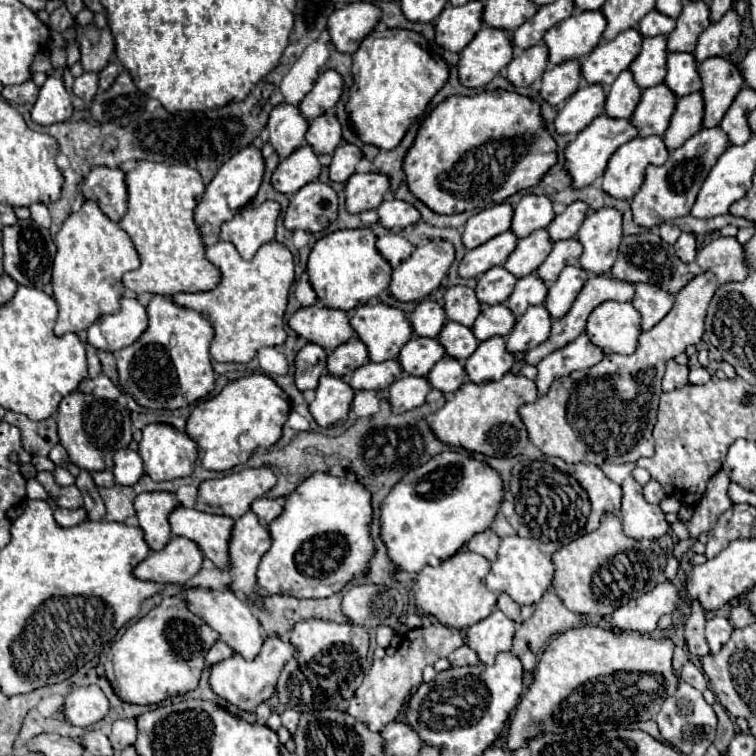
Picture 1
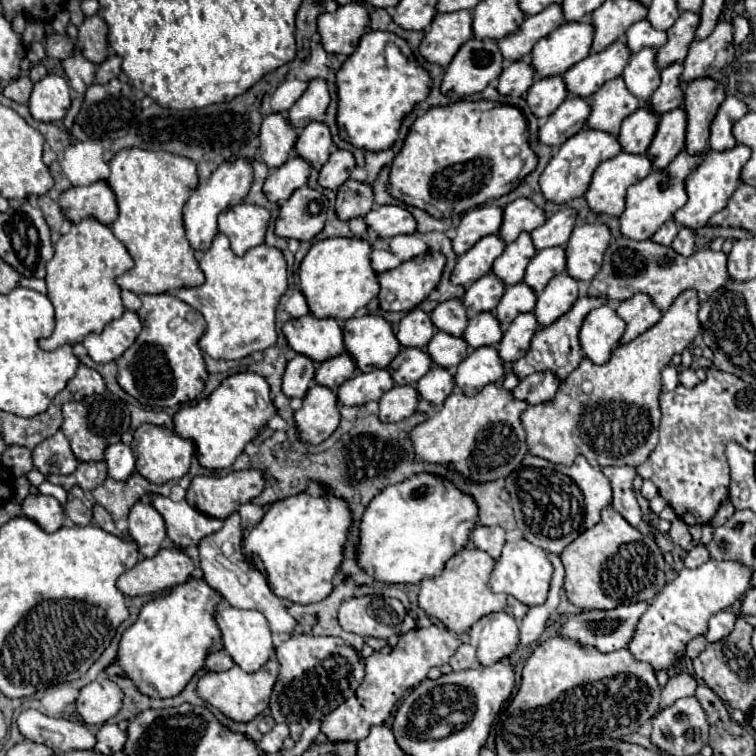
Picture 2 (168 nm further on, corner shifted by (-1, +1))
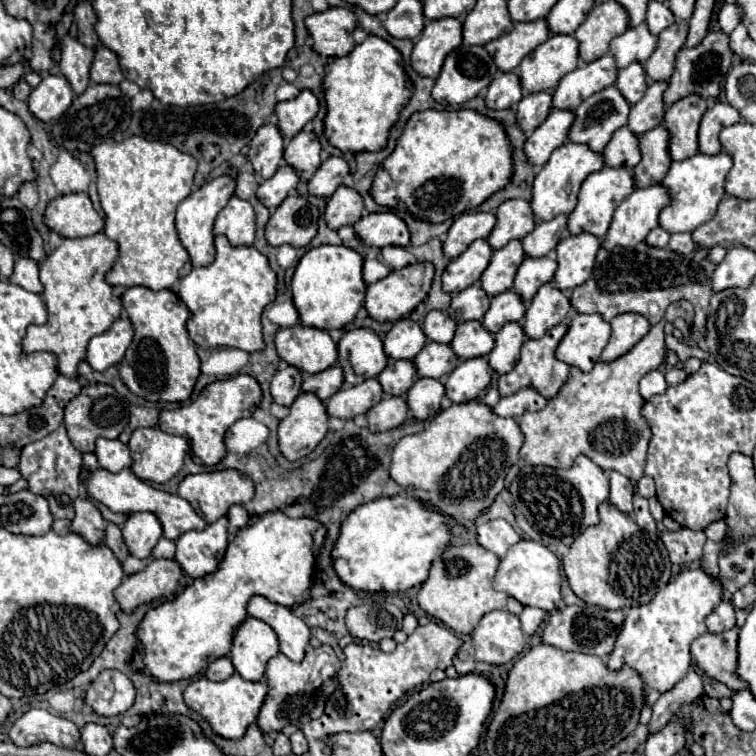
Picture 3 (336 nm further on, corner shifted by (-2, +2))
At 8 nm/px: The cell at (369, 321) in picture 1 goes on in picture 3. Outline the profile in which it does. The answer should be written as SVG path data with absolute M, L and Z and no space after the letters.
M368 327L346 331L338 345L340 349L348 349L354 373L362 379L376 377L388 363L380 335Z

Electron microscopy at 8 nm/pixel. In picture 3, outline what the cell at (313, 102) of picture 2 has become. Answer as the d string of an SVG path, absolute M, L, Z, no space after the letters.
M302 89L292 101L282 101L276 105L278 129L284 137L294 137L302 127L316 117L320 111L320 101L310 89Z

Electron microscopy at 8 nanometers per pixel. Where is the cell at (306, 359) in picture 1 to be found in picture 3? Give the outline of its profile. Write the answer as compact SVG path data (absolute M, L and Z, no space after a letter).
M292 365L278 371L272 379L270 391L272 391L272 397L276 403L290 407L302 391L302 371Z

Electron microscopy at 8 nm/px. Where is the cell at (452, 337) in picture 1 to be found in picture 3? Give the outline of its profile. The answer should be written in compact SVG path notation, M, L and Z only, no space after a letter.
M430 341L424 349L414 357L414 365L418 369L418 377L434 377L444 379L456 365L460 363L458 355L452 351L450 345Z

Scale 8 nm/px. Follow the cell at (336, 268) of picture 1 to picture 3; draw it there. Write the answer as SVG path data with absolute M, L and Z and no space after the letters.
M320 245L304 253L294 271L290 289L302 325L318 329L338 329L348 325L364 305L366 281L362 275L362 255L346 245Z

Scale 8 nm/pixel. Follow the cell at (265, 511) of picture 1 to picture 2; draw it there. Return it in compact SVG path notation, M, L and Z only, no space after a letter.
M243 504L239 506L239 516L241 516L241 526L243 526L243 534L247 534L251 528L255 528L261 518L263 518L265 510L261 506L255 506L255 504Z

